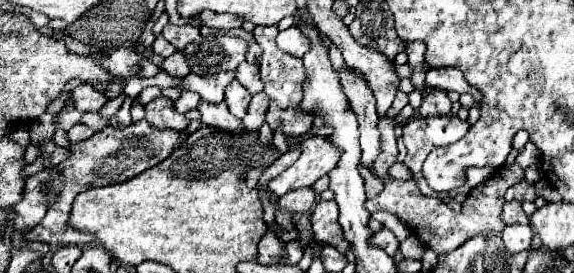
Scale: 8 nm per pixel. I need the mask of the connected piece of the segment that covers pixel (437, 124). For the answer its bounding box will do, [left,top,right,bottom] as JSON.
[403,115,469,198]

